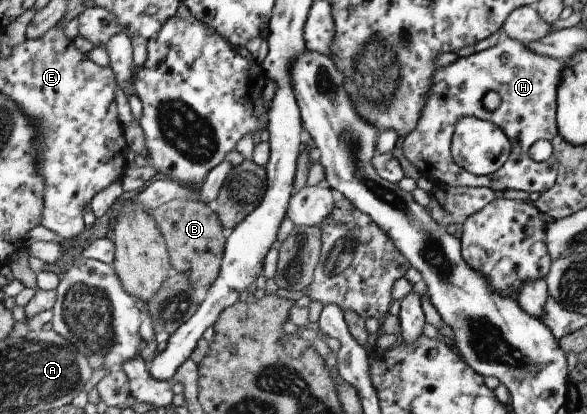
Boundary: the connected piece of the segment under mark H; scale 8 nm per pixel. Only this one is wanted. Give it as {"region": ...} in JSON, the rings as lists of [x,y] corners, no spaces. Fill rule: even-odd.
{"region":[[[503,37],[492,48],[479,53],[473,53],[467,58],[458,58],[445,68],[435,68],[433,85],[425,98],[420,117],[416,126],[411,130],[403,142],[401,149],[405,159],[413,165],[421,177],[425,177],[434,185],[442,183],[448,186],[486,187],[493,193],[504,190],[519,190],[527,193],[543,193],[549,191],[556,180],[558,165],[552,156],[544,162],[534,162],[529,158],[528,150],[537,140],[551,141],[556,137],[556,89],[561,79],[563,60],[557,61],[548,57],[539,57],[525,49],[525,44]],[[494,91],[499,94],[500,106],[495,111],[487,111],[482,104],[485,92]],[[474,117],[481,121],[488,121],[497,126],[510,143],[510,154],[507,161],[494,174],[474,176],[467,173],[463,167],[452,159],[451,142],[455,127],[460,119]]]}

